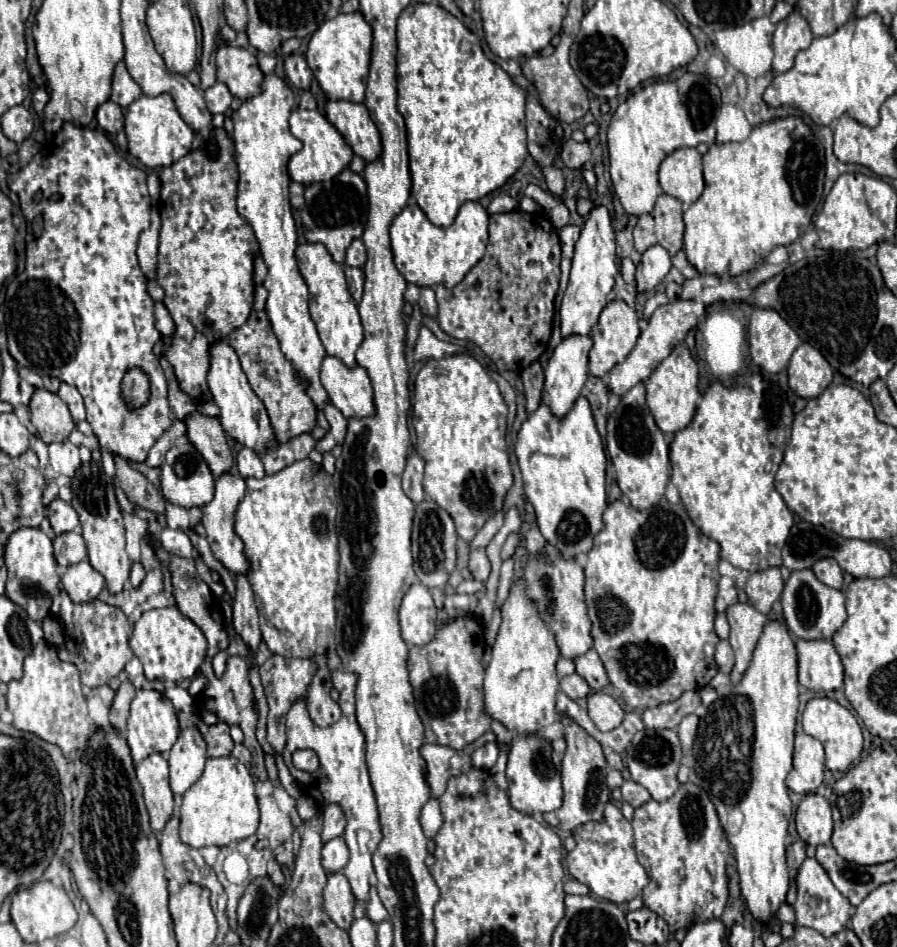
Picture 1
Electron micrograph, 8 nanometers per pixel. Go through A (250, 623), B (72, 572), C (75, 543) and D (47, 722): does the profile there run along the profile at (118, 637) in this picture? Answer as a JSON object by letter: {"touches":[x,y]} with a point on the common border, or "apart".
{"A":"apart","B":{"touches":[73,600]},"C":"apart","D":{"touches":[70,662]}}

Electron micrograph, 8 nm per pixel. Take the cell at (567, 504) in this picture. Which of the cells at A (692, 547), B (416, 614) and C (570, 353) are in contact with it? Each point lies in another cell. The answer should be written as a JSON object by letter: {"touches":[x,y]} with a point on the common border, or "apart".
{"A":{"touches":[602,520]},"B":"apart","C":{"touches":[565,414]}}

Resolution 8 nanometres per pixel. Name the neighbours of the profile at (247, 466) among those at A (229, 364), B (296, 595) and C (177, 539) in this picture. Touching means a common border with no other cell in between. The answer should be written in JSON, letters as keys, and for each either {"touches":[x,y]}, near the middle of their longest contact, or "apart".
{"A":{"touches":[251,449]},"B":{"touches":[255,477]},"C":"apart"}

